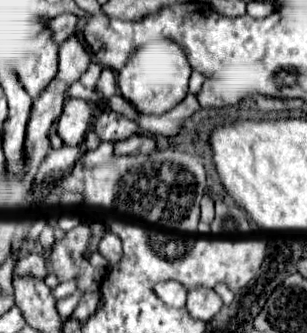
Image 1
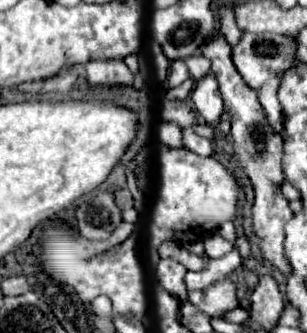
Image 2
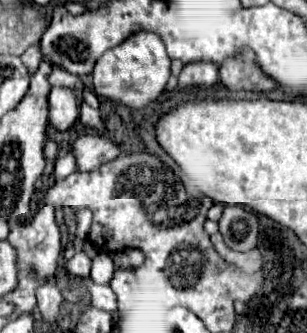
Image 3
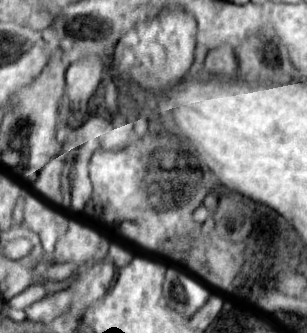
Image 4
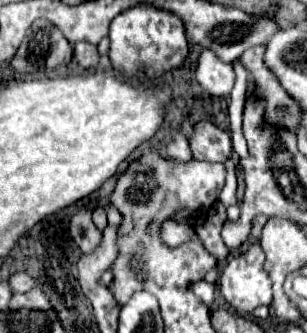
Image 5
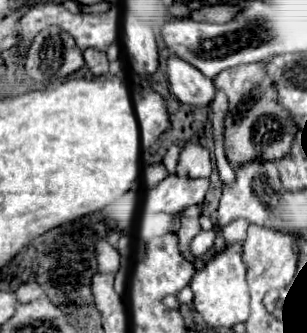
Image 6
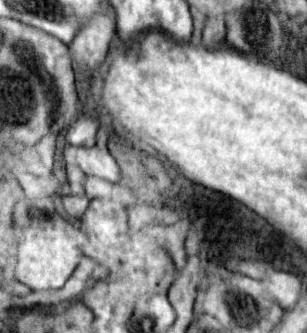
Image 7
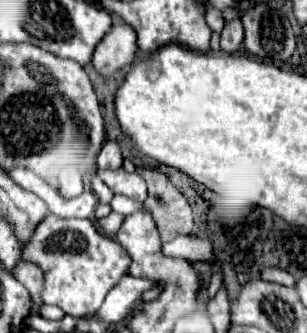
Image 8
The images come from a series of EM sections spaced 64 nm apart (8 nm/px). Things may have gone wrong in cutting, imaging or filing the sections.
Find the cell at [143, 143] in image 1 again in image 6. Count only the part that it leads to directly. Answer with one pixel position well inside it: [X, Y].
[193, 162]

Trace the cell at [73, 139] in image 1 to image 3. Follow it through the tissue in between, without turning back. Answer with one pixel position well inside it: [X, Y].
[64, 107]

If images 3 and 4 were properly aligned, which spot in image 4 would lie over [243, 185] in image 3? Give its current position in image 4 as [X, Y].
[271, 172]

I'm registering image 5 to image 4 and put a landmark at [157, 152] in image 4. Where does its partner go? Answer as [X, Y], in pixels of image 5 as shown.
[158, 158]

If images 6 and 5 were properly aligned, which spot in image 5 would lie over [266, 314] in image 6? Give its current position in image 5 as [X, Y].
[289, 297]

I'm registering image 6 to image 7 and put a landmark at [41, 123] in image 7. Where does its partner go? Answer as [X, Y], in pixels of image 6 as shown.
[236, 158]

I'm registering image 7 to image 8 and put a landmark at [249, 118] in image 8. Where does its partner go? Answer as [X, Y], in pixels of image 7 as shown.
[225, 107]

